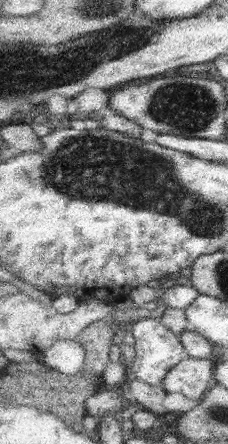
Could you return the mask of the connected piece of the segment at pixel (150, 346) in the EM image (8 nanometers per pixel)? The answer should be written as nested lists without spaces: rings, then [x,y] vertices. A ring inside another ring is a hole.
[[[143,318],[131,327],[136,340],[134,346],[136,353],[134,362],[129,365],[129,371],[135,374],[136,379],[151,385],[162,385],[166,375],[187,357],[185,346],[181,341],[182,334],[175,333],[155,318]]]

